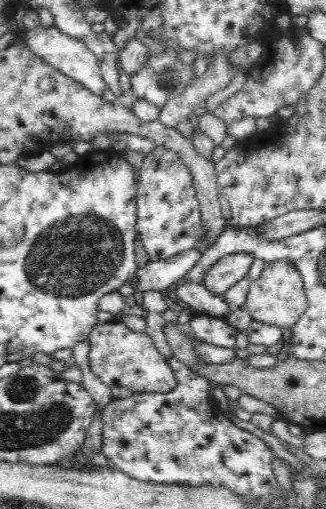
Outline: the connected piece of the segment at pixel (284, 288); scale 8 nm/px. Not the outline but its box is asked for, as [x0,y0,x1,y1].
[245,259,308,332]

